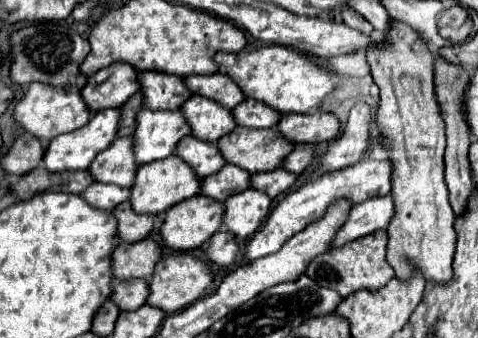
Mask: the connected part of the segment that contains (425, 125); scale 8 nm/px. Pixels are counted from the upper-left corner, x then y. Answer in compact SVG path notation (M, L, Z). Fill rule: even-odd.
M393 23L385 35L381 49L369 49L367 61L371 75L381 89L381 103L377 123L385 135L385 147L393 163L395 215L387 229L387 261L399 279L411 277L413 265L421 269L425 279L447 283L453 277L451 261L455 253L453 209L447 199L447 185L443 179L443 151L445 125L433 91L433 61L429 47L409 25Z

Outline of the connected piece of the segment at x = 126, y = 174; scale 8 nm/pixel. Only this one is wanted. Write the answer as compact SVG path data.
M119 137L117 141L113 141L113 145L109 145L109 149L103 149L93 159L93 165L89 167L89 173L91 173L93 181L97 181L97 183L115 183L119 187L131 187L133 179L135 179L135 171L137 171L137 161L133 157L131 137Z

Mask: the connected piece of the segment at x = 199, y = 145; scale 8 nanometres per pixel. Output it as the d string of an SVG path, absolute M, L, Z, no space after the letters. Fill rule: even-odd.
M193 135L183 137L177 143L175 155L179 155L185 163L189 163L199 177L213 175L225 165L225 159L221 157L217 145L211 145L207 141L195 139Z

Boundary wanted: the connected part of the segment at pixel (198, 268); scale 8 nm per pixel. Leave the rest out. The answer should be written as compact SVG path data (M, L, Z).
M173 253L163 257L153 271L153 277L149 281L149 297L147 297L147 305L153 305L157 309L161 309L163 313L175 313L185 309L187 305L191 305L193 301L197 301L207 285L211 285L213 275L209 271L209 267L205 267L203 261L191 257L191 255L181 255L181 253Z

